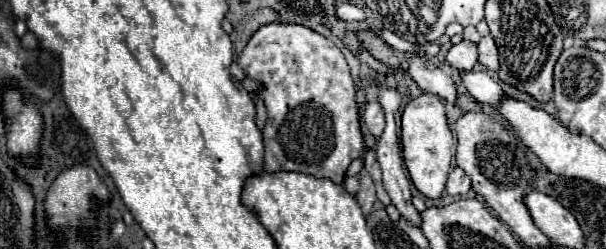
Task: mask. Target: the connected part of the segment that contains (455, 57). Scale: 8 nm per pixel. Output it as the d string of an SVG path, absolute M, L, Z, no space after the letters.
M460 41L446 53L446 61L458 71L470 71L478 63L478 47L472 41Z

